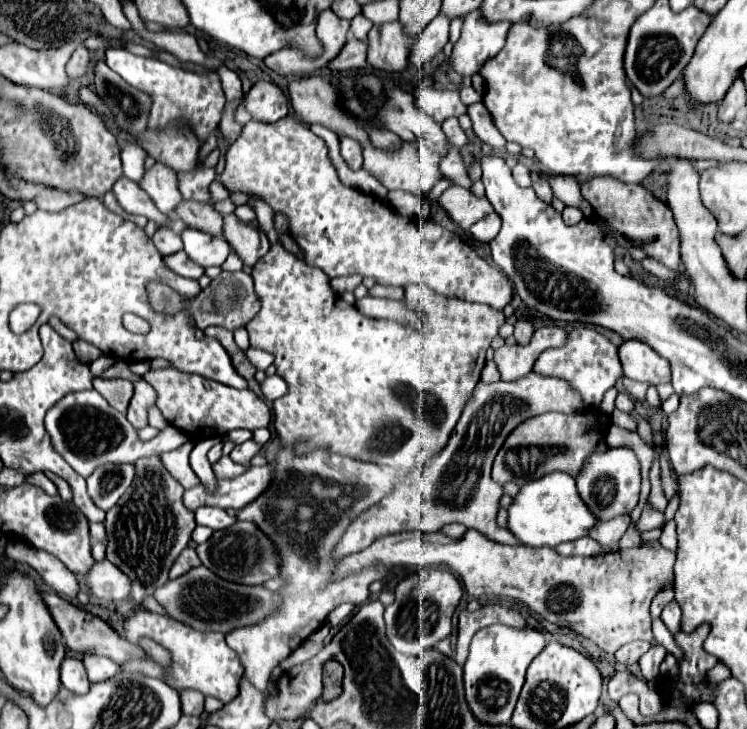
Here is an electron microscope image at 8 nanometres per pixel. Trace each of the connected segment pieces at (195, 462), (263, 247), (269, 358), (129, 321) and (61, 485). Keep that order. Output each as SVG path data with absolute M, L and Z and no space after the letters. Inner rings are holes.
M202 440L194 446L192 454L190 454L190 466L194 470L194 474L200 478L202 484L208 484L210 490L214 490L214 472L212 472L212 464L206 458L206 452L214 446L212 440Z
M232 214L226 216L224 238L232 246L232 250L244 260L246 266L254 266L270 250L270 242L258 222L246 224L236 220Z
M250 346L250 348L246 350L246 356L250 356L252 364L254 364L258 370L266 370L266 368L274 362L274 354L270 354L270 352L266 352L266 350L260 350L260 348L254 348L254 346Z
M124 314L122 322L124 322L124 326L126 326L130 332L134 332L134 334L146 334L146 332L148 332L148 322L146 322L144 318L136 316L136 314Z
M48 472L48 476L50 476L50 480L58 486L60 498L62 498L62 500L66 500L66 502L72 502L72 490L70 490L70 486L68 486L62 478L58 478L58 476L54 476L54 474L50 474L50 472Z

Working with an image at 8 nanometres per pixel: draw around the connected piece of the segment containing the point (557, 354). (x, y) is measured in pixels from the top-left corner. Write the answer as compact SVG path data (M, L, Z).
M578 326L574 330L570 330L570 340L566 342L566 348L550 348L546 352L542 352L542 356L536 360L534 364L534 372L542 374L542 376L556 376L556 378L564 378L568 380L568 384L582 392L584 404L592 410L596 410L602 402L602 396L608 388L612 388L616 384L618 378L624 378L624 388L632 394L632 398L636 402L644 402L646 400L646 390L650 388L650 384L646 382L632 382L624 376L620 360L618 360L618 348L600 332L596 332L594 328L588 326Z

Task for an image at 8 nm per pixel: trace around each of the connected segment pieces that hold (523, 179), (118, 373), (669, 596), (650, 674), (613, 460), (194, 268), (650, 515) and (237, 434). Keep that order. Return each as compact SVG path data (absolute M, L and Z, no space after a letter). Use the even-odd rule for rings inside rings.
M518 162L514 168L512 168L512 176L514 180L520 184L520 186L530 186L532 180L530 180L530 170L526 168L526 164Z
M126 362L112 364L108 370L104 370L104 374L102 374L100 378L126 378L126 380L132 380L132 382L138 380L138 376L134 376L134 374L128 370L128 364L126 364Z
M664 590L662 594L658 592L658 596L652 600L652 618L660 618L664 606L666 606L670 600L674 600L674 592L672 592L672 590Z
M652 646L642 658L640 658L640 670L646 680L652 680L660 672L660 662L664 660L667 651L663 646Z
M626 446L610 448L604 454L594 454L586 468L582 468L582 476L576 478L580 498L588 504L590 512L598 520L612 520L622 514L630 514L640 498L640 464L634 452Z
M176 252L176 254L170 254L164 258L164 262L168 264L170 270L174 270L176 274L184 276L184 278L192 278L192 280L198 280L202 274L204 274L204 268L194 264L186 252Z
M646 506L644 512L642 512L642 516L640 516L640 520L636 522L636 527L640 528L640 532L644 532L644 530L660 528L662 524L664 524L664 514L652 510L650 506Z
M232 430L232 432L228 432L228 434L222 436L222 442L240 444L240 442L246 442L248 438L252 438L252 432L250 430Z

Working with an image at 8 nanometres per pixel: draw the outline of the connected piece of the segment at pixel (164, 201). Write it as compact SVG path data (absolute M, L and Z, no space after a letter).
M156 162L150 170L146 170L138 184L152 198L162 214L174 212L176 206L182 202L182 194L178 190L178 176L162 162Z

